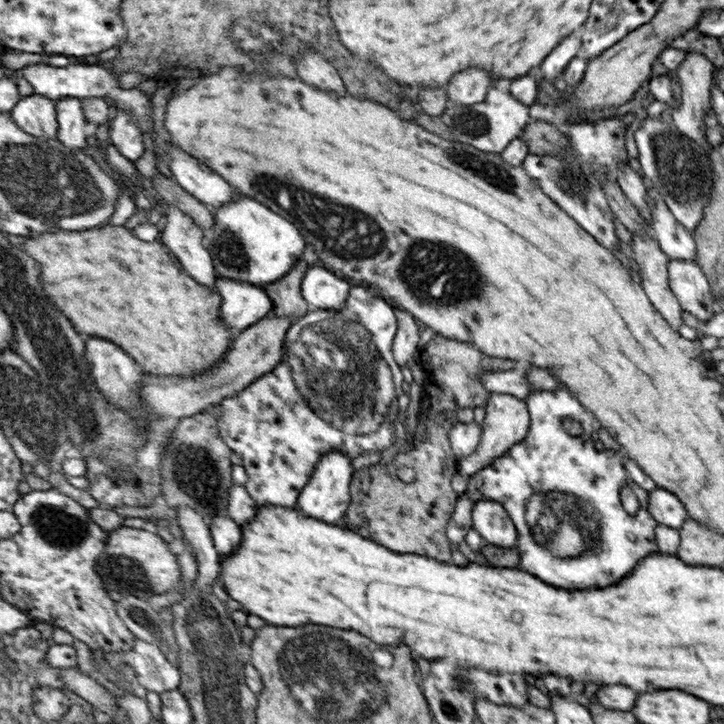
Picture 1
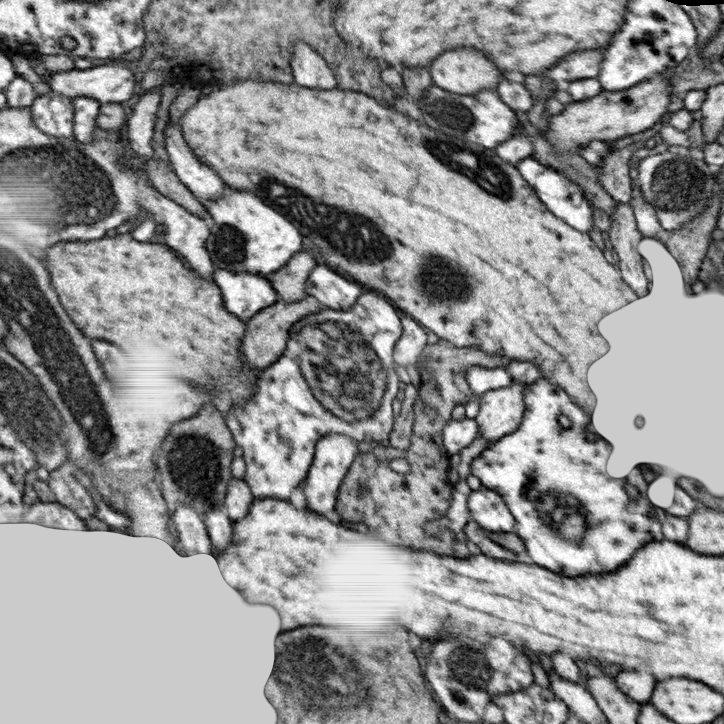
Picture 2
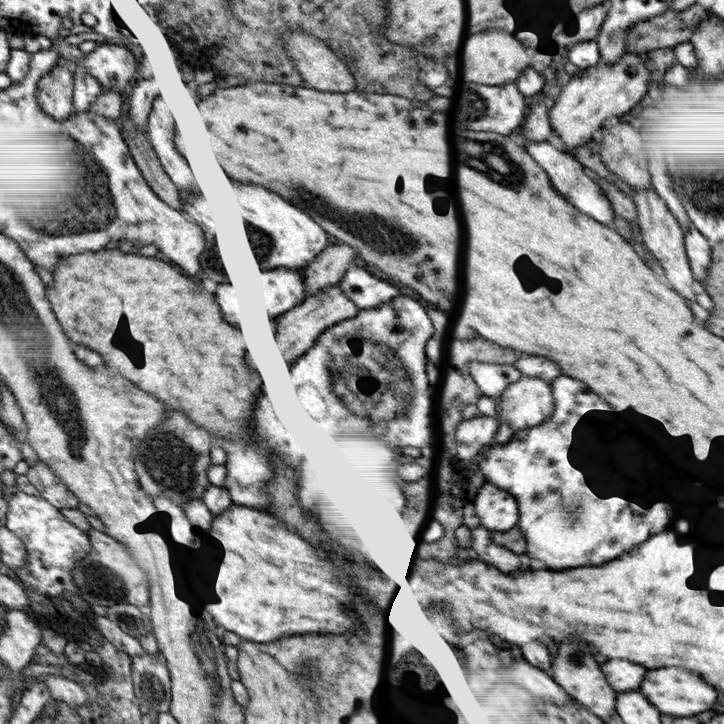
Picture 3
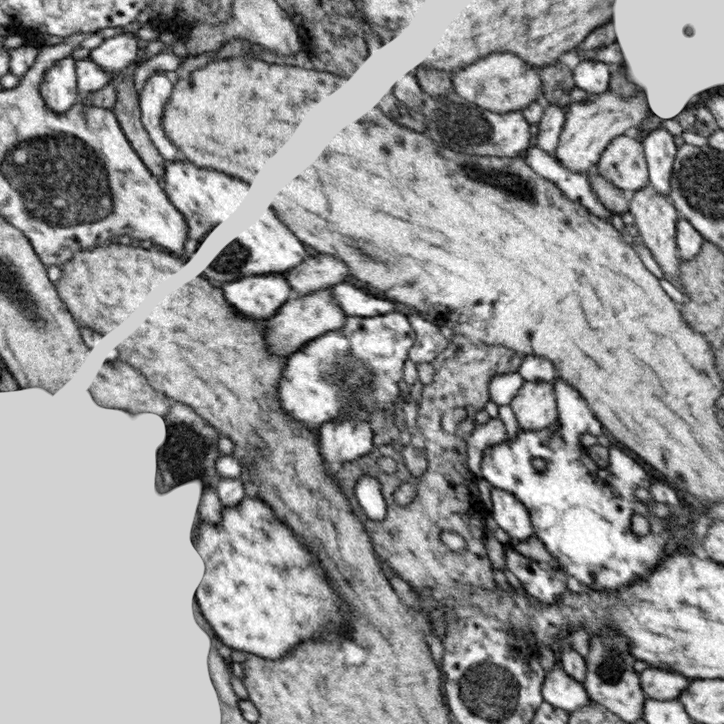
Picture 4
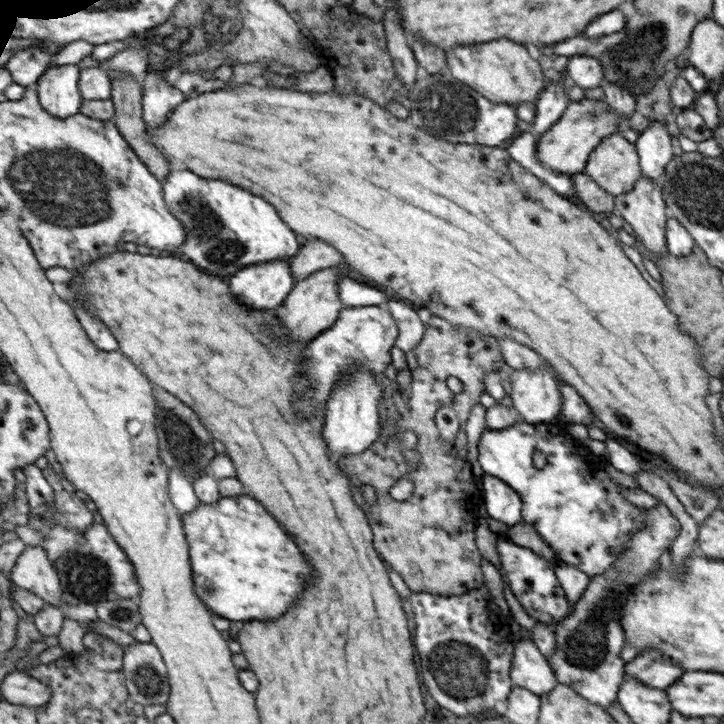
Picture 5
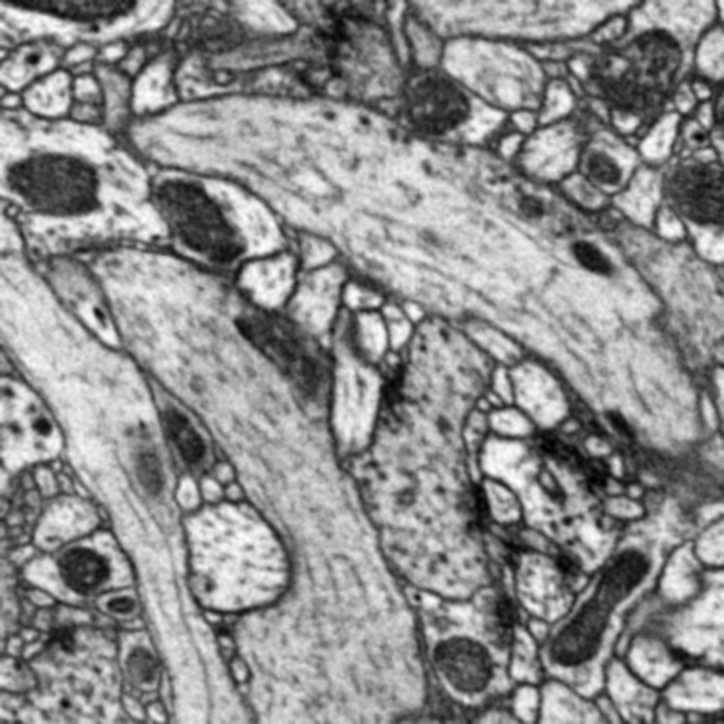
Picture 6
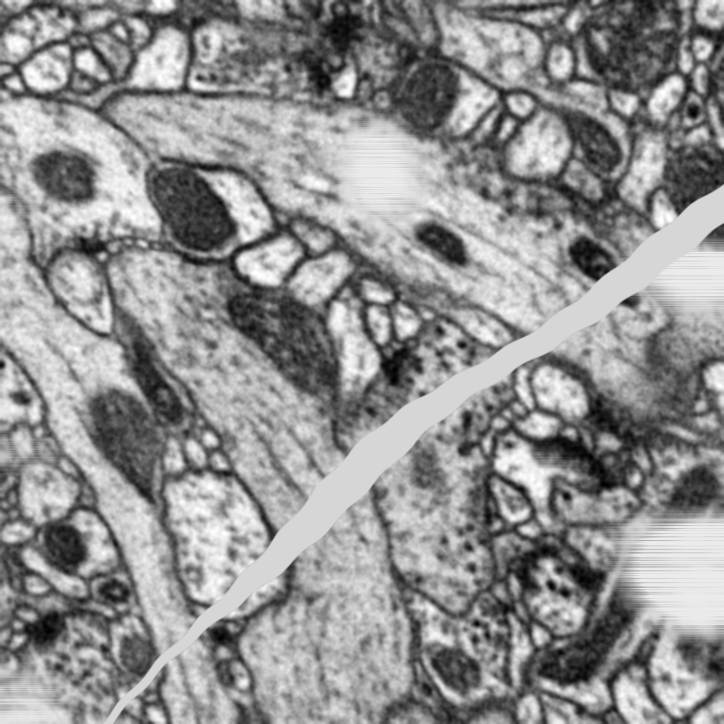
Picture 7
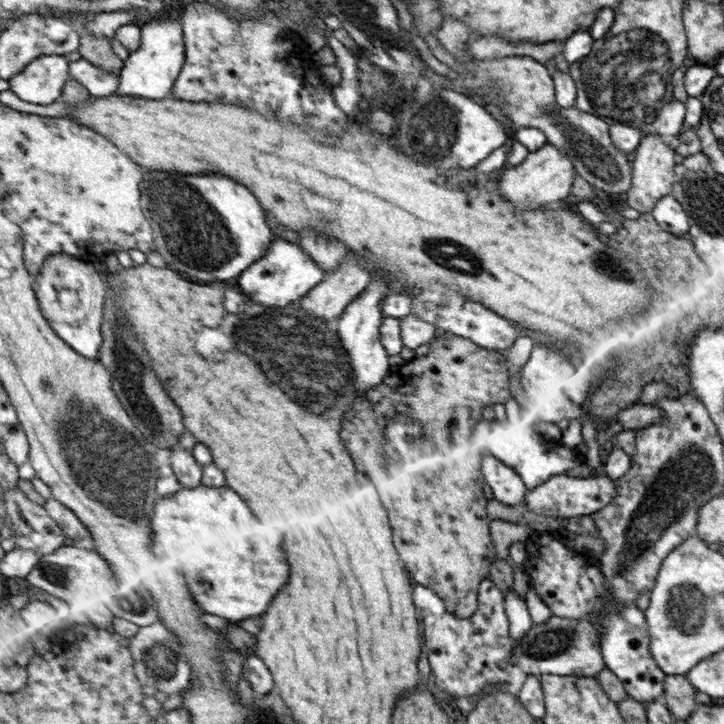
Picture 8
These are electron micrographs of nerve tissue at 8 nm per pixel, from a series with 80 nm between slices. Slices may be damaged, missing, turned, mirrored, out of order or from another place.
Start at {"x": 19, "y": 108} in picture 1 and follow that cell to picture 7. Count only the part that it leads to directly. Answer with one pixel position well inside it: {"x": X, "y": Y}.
{"x": 49, "y": 72}

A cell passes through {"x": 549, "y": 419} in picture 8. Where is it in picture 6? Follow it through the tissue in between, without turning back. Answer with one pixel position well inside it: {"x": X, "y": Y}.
{"x": 512, "y": 422}

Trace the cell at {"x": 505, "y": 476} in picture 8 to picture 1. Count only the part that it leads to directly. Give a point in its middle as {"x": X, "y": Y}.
{"x": 490, "y": 519}

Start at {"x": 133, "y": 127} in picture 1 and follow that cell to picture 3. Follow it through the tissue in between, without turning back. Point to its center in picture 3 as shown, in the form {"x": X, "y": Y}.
{"x": 144, "y": 98}

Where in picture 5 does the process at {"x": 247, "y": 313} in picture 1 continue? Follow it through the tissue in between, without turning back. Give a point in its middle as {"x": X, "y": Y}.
{"x": 267, "y": 285}

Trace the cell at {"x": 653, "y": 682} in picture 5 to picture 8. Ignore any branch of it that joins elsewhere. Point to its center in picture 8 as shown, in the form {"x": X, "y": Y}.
{"x": 695, "y": 613}

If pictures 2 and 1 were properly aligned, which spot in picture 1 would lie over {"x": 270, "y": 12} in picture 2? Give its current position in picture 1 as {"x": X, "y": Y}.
{"x": 264, "y": 0}

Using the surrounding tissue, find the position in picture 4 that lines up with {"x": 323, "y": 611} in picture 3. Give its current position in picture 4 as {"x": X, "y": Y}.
{"x": 343, "y": 623}

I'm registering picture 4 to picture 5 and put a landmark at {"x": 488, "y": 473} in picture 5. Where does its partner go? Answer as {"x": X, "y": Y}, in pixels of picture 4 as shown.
{"x": 493, "y": 481}

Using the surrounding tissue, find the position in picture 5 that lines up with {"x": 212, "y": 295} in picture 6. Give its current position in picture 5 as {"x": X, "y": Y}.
{"x": 214, "y": 295}

